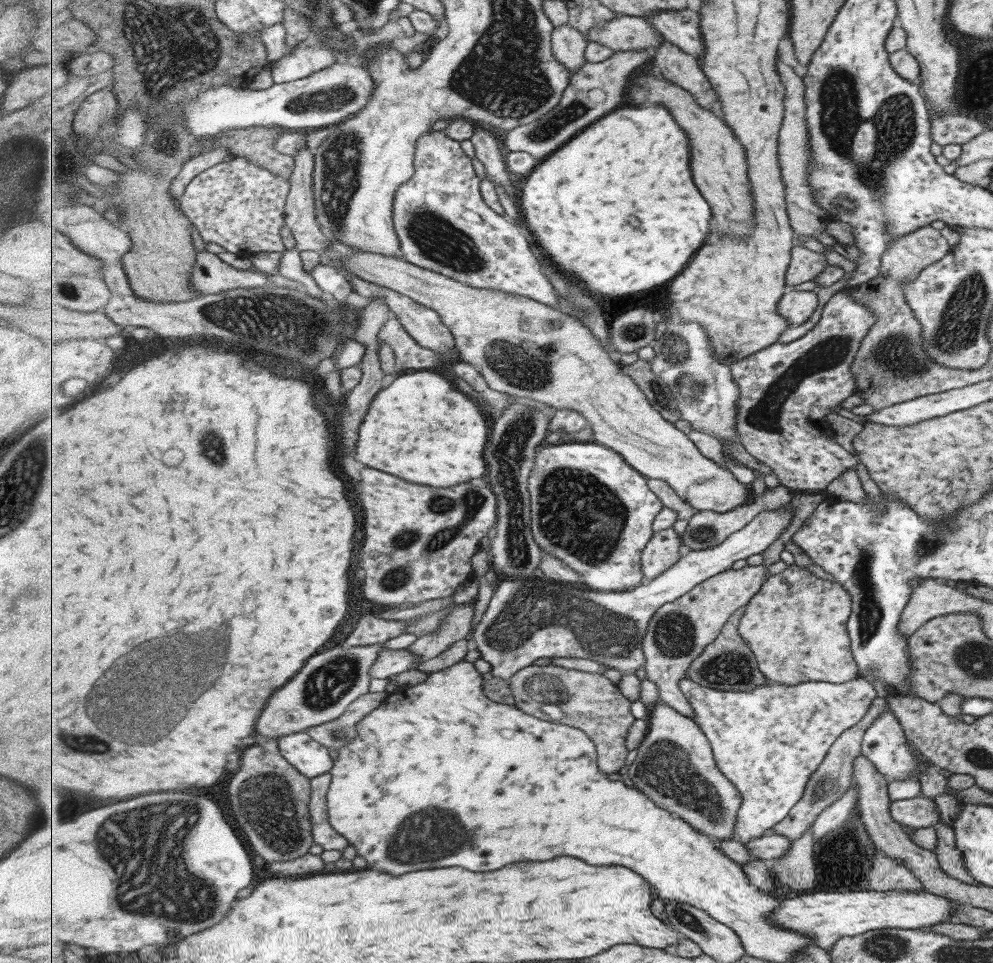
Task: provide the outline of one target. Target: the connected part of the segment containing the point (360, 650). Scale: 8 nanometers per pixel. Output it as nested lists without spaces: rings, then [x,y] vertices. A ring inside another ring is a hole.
[[[385,643],[354,647],[336,646],[311,658],[311,664],[297,674],[289,686],[283,686],[279,694],[269,700],[265,714],[257,722],[261,740],[279,739],[295,733],[306,732],[313,726],[339,718],[347,707],[371,688],[371,668],[379,654],[385,650]]]

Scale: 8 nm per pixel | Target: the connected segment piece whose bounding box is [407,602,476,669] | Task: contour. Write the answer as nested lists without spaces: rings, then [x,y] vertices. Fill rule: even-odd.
[[[469,602],[459,604],[459,607],[446,618],[446,622],[435,633],[419,637],[415,644],[407,648],[419,655],[419,662],[411,669],[417,669],[420,662],[435,658],[441,652],[449,650],[455,642],[469,640],[471,631],[474,630],[475,618],[473,604],[469,604]]]

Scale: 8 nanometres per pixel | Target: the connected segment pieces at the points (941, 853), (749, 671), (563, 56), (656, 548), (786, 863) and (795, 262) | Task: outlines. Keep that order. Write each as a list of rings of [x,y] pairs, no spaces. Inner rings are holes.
[[[939,813],[937,814],[937,822],[931,827],[935,829],[935,835],[937,835],[937,844],[935,844],[932,852],[941,870],[947,876],[953,877],[965,884],[971,886],[977,885],[977,881],[967,873],[967,869],[963,865],[961,851],[955,847],[952,828],[943,824]]]
[[[741,607],[731,618],[726,628],[715,639],[714,644],[709,645],[700,657],[694,661],[688,670],[688,677],[706,687],[713,687],[725,691],[753,691],[769,680],[761,672],[757,657],[751,645],[745,641],[740,633],[740,623],[744,618],[747,607]]]
[[[567,24],[555,29],[552,44],[553,54],[557,56],[560,64],[571,72],[571,76],[579,73],[585,64],[588,64],[585,59],[588,38],[571,25]]]
[[[673,528],[653,533],[642,555],[642,566],[646,581],[661,576],[677,562],[680,562],[681,546],[684,545],[681,534]]]
[[[811,827],[801,838],[792,841],[791,848],[783,858],[777,858],[769,871],[773,873],[773,879],[780,884],[779,894],[784,894],[784,889],[807,894],[814,890],[815,886],[815,864],[811,853],[813,853],[813,835]]]
[[[795,246],[787,274],[788,287],[792,289],[799,284],[813,281],[826,267],[827,259],[823,253],[813,252],[805,246]]]

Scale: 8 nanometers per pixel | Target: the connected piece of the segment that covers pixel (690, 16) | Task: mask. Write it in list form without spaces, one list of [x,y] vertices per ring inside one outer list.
[[[662,11],[647,17],[664,36],[666,42],[685,50],[701,61],[705,58],[705,38],[702,30],[701,12],[685,11]]]

